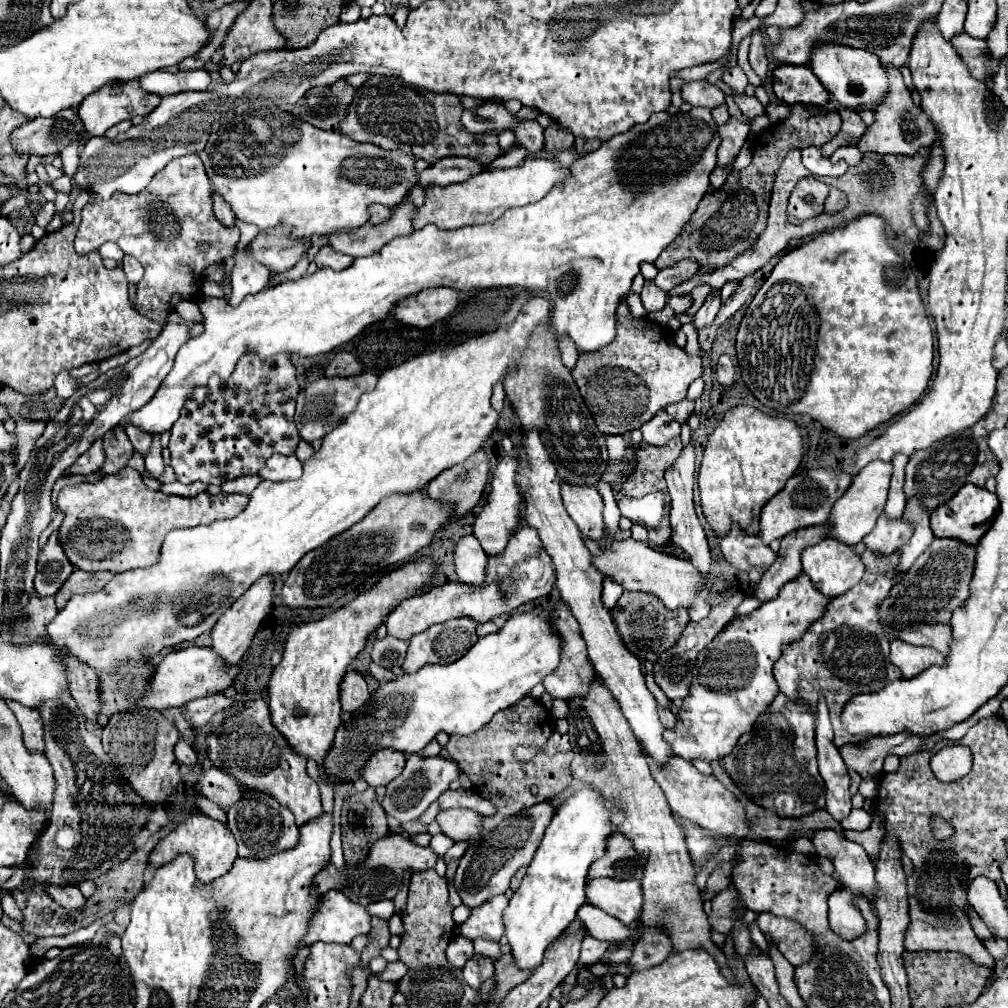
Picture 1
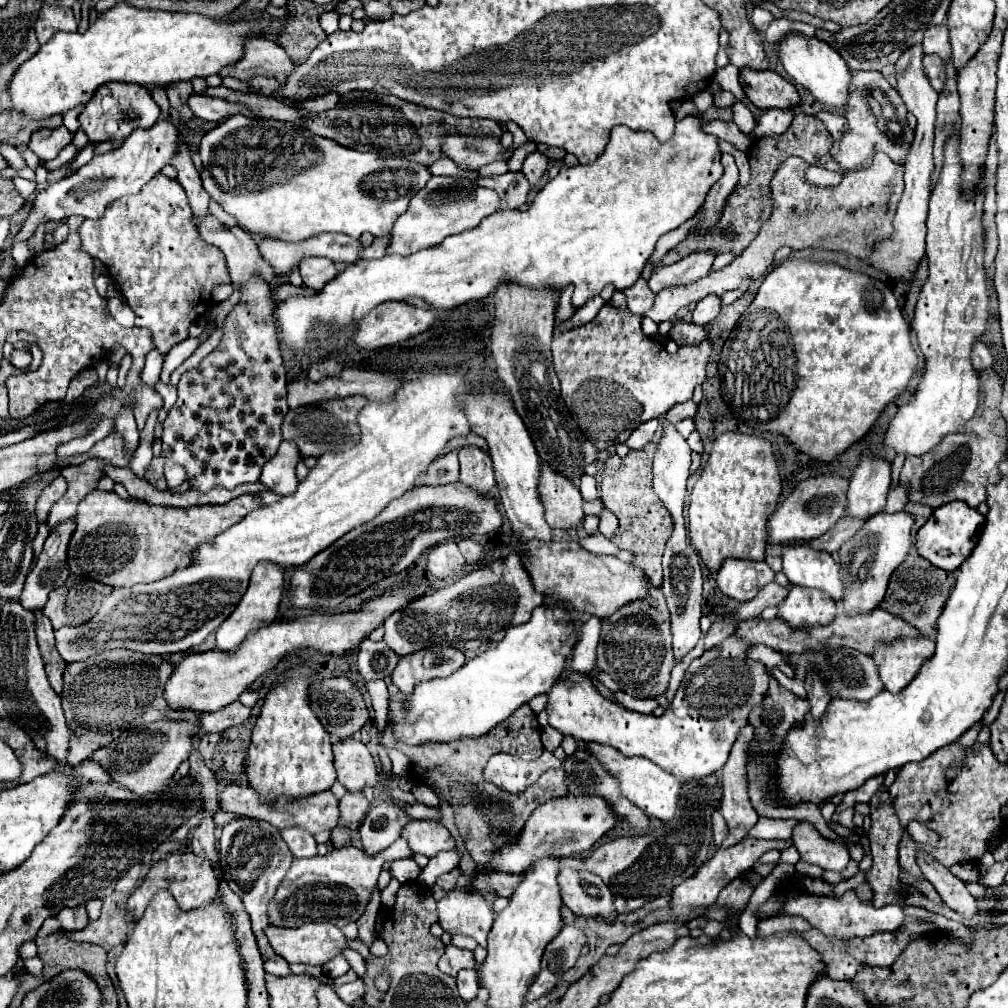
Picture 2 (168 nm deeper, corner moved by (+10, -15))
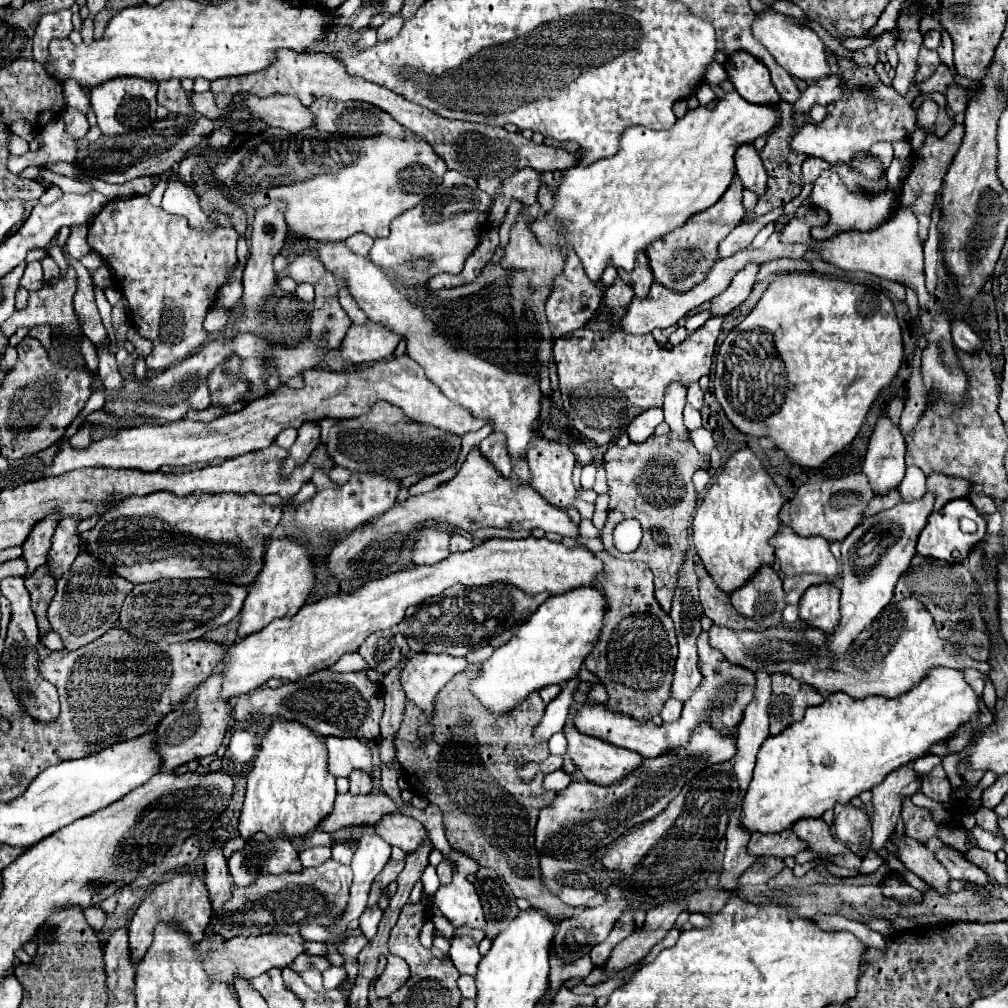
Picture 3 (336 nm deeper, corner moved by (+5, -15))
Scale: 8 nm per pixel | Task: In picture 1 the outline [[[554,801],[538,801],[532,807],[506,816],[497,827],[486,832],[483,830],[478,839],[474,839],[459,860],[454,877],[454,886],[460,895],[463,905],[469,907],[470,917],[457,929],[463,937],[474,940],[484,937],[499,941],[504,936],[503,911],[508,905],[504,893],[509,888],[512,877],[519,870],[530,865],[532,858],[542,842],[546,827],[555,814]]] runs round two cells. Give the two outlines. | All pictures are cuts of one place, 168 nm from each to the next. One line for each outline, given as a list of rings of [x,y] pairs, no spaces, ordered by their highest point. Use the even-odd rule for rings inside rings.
[[[538,801],[515,815],[506,816],[493,830],[483,830],[479,838],[472,841],[459,860],[453,881],[463,905],[472,909],[488,898],[504,894],[514,874],[530,865],[555,814],[556,805],[552,807],[552,804],[555,804],[554,801]]]
[[[504,894],[495,895],[472,908],[470,917],[458,927],[457,933],[471,940],[484,937],[498,942],[504,936],[503,911],[508,901]]]

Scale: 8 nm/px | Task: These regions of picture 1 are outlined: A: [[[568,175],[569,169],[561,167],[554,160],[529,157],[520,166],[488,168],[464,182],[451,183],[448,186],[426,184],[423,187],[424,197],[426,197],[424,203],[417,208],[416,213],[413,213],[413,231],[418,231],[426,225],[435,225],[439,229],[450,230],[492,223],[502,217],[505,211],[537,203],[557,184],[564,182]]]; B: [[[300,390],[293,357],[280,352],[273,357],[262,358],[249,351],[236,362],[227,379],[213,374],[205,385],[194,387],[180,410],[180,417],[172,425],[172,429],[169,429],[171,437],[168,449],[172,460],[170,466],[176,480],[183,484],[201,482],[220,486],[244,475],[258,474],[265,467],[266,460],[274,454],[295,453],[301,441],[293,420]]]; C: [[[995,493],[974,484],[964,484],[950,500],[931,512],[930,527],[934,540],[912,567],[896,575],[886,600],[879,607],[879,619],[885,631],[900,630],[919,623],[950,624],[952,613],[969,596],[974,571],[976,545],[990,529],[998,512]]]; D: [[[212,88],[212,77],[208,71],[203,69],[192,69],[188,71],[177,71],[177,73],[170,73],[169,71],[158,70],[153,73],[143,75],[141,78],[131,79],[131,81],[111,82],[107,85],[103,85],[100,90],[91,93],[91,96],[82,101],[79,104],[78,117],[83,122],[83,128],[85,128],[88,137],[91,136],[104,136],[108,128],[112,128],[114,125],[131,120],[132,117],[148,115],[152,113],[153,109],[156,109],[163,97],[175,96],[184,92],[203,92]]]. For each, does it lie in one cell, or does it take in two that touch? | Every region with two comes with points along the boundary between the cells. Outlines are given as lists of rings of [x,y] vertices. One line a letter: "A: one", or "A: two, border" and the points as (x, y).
A: one
B: one
C: two, border (935, 538), (956, 538), (974, 546)
D: two, border (141, 78), (140, 85), (143, 88), (158, 94), (162, 98)

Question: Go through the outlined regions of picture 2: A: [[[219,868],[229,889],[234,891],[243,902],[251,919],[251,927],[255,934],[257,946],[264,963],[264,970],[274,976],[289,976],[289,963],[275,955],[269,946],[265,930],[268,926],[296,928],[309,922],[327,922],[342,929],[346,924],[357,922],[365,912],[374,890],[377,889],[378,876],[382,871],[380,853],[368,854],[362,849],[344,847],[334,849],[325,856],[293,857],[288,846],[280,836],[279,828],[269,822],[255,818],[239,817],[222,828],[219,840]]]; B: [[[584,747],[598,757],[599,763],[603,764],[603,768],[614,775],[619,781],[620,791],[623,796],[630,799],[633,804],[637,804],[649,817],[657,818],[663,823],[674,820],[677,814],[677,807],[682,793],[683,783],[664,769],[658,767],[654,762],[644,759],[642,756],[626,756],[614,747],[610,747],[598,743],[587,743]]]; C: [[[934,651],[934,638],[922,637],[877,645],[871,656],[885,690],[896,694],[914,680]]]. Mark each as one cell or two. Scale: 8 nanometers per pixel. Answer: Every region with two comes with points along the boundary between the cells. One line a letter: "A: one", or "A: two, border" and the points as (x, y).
A: two, border (293, 857), (285, 875), (269, 900), (266, 912), (270, 925)
B: one
C: one

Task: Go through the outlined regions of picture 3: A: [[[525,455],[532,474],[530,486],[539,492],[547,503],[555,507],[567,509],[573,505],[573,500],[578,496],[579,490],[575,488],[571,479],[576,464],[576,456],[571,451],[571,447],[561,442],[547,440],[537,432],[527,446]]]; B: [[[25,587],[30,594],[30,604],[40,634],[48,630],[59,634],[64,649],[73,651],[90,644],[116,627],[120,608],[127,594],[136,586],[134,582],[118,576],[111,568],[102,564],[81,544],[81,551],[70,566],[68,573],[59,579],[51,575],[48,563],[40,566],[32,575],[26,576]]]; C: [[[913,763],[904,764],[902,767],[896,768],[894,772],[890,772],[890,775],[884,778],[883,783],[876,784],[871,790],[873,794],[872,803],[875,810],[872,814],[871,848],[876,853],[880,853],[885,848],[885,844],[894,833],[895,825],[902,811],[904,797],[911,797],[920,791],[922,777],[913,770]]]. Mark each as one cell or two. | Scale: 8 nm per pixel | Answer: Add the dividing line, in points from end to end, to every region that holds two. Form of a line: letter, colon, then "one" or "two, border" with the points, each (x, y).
A: one
B: two, border (56, 579), (55, 592), (46, 611), (46, 618), (51, 629)
C: one

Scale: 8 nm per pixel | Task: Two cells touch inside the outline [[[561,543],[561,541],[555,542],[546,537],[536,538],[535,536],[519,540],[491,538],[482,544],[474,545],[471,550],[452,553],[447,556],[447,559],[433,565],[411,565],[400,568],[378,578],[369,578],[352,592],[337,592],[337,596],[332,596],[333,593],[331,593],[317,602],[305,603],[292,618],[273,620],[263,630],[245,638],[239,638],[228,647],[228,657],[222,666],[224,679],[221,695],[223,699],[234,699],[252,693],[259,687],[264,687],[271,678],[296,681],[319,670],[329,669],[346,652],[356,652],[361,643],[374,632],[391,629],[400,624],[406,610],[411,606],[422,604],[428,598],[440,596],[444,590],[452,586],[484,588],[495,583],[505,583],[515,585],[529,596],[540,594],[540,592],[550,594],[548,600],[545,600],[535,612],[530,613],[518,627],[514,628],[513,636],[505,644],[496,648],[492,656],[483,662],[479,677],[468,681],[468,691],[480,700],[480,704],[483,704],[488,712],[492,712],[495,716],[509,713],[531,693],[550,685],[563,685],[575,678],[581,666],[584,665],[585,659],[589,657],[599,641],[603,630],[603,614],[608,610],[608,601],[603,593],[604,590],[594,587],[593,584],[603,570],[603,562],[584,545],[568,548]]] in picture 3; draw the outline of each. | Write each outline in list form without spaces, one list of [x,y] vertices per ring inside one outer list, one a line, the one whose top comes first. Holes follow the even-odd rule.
[[[546,537],[509,539],[491,538],[482,544],[474,545],[471,550],[461,553],[452,553],[447,559],[433,565],[411,565],[388,572],[378,578],[369,578],[368,581],[359,584],[352,592],[340,593],[337,596],[323,597],[323,599],[308,604],[305,603],[299,612],[292,618],[278,618],[273,620],[263,630],[238,639],[228,647],[228,657],[222,666],[224,672],[221,695],[223,699],[234,699],[247,693],[252,693],[259,687],[264,687],[271,678],[283,681],[296,681],[305,678],[314,672],[331,668],[344,654],[356,652],[361,643],[374,632],[396,627],[403,621],[403,617],[411,606],[422,604],[424,600],[443,594],[444,590],[452,586],[463,585],[465,587],[488,587],[495,583],[515,585],[519,590],[529,596],[548,592],[550,595],[563,595],[564,592],[575,591],[580,587],[594,587],[594,581],[603,570],[603,562],[594,556],[594,552],[584,545],[576,548],[568,548],[561,544],[548,540]]]
[[[580,587],[563,595],[550,595],[514,628],[513,636],[483,662],[479,677],[468,681],[468,691],[488,712],[498,716],[509,713],[541,688],[563,685],[575,678],[603,630],[603,614],[608,610],[603,592],[597,587]]]

